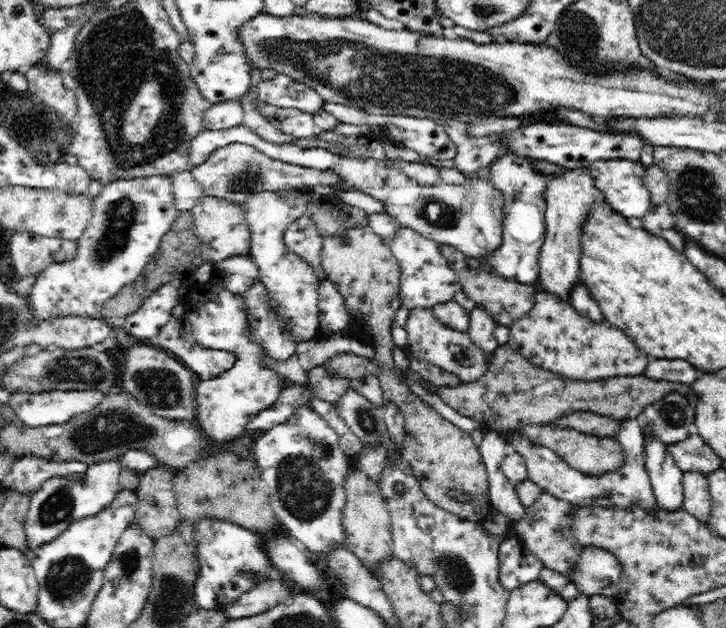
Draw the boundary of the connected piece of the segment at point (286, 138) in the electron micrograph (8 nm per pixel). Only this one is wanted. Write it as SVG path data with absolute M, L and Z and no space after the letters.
M257 89L252 90L248 96L243 95L239 100L242 103L243 118L242 124L252 128L260 137L264 140L275 144L290 143L294 140L290 134L284 134L280 130L276 130L272 124L266 122L264 117L255 108L255 104L258 100Z

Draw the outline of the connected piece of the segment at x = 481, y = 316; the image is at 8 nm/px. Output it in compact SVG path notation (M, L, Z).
M478 305L470 312L470 318L468 336L477 347L480 347L482 353L486 353L489 364L499 345L494 336L494 329L498 324L490 316L490 313L486 312L486 309L479 308Z

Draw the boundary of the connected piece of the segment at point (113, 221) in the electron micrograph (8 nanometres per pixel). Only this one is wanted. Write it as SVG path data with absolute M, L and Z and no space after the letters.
M170 176L105 184L93 198L93 206L106 206L106 210L93 210L88 226L76 241L75 257L49 264L35 275L29 298L36 321L52 315L101 318L106 302L124 293L141 275L179 213L175 208Z

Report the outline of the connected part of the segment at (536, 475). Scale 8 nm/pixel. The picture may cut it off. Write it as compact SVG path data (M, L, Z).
M638 419L621 420L621 426L616 432L618 444L623 449L624 462L614 471L598 475L585 475L585 472L570 467L560 456L550 448L546 448L526 440L524 436L514 436L507 442L513 446L515 453L520 454L526 462L528 479L534 481L542 492L548 492L557 499L571 502L577 506L618 508L632 510L640 508L651 518L662 510L653 493L653 486L647 468L647 446L645 430Z

